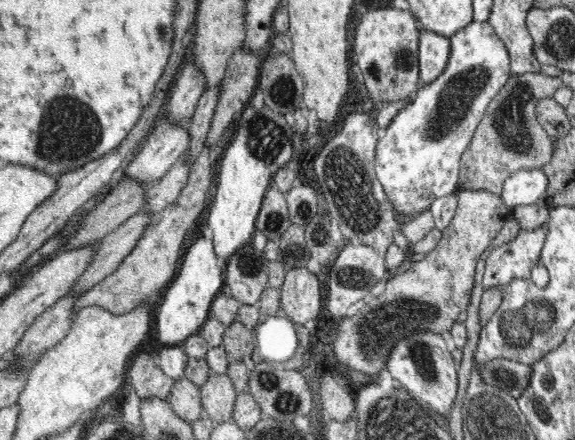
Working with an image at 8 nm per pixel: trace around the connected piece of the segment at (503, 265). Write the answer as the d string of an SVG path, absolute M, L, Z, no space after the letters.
M548 219L540 229L521 229L511 242L493 247L489 257L484 260L483 288L504 287L513 279L529 279L531 268L540 262L547 229Z

